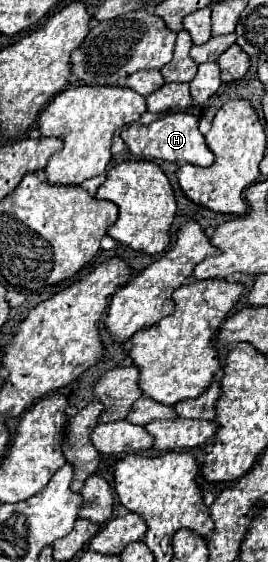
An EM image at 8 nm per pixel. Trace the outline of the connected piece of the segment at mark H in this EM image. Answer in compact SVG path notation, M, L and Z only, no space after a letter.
M168 113L150 125L128 125L122 129L120 137L124 139L128 151L140 159L162 159L178 165L192 163L198 167L210 167L214 163L214 155L206 147L204 135L198 131L198 117L190 113Z

